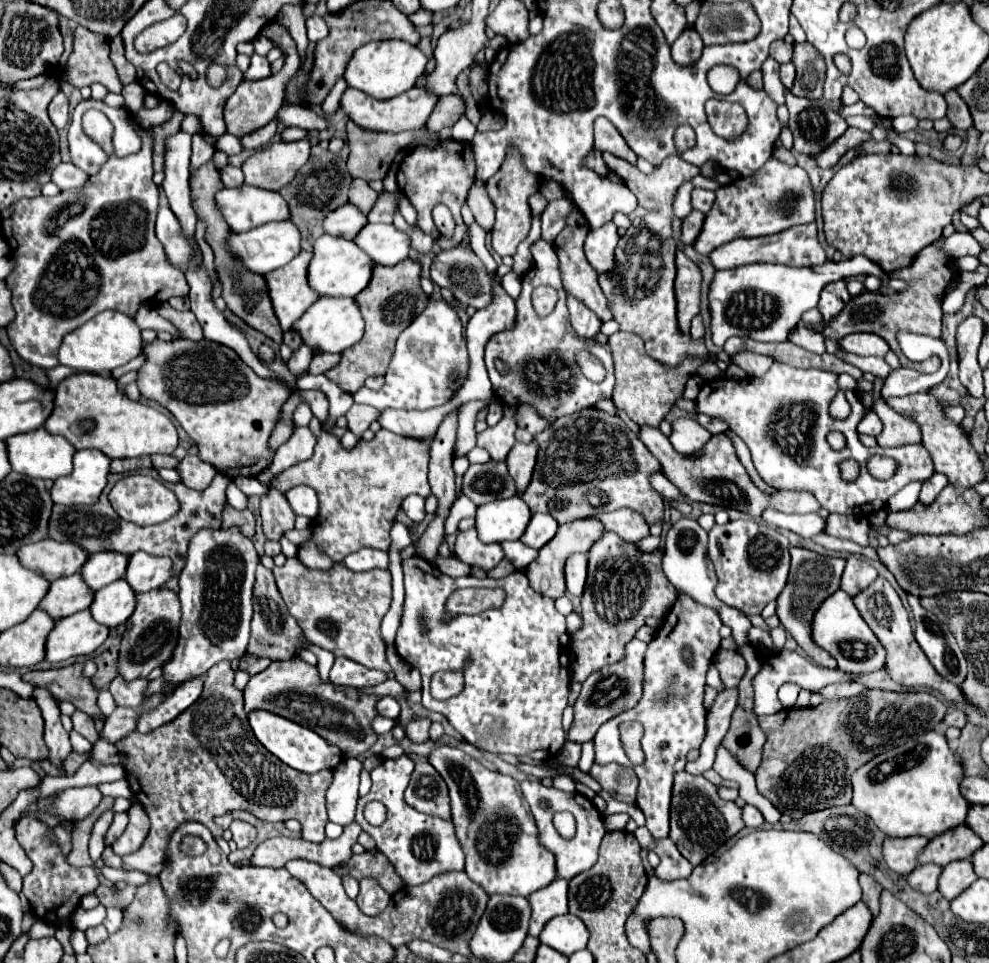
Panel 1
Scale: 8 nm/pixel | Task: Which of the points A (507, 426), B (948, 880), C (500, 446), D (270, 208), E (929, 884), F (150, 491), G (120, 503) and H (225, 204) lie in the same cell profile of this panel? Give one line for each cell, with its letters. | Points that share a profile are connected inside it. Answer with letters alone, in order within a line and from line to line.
A C
B
D H
E
F G

